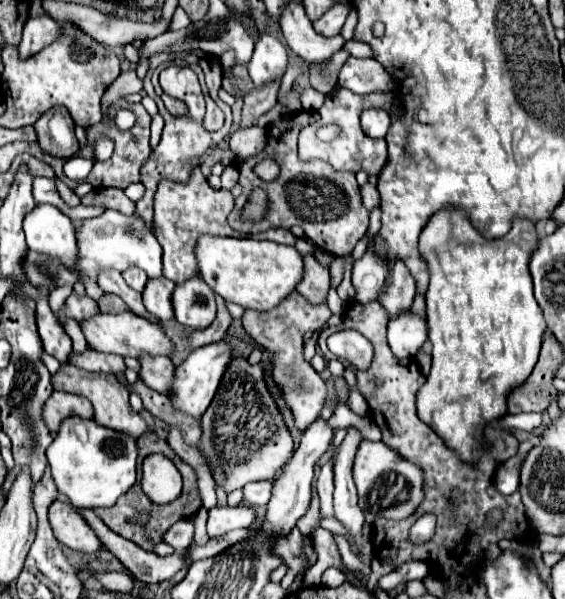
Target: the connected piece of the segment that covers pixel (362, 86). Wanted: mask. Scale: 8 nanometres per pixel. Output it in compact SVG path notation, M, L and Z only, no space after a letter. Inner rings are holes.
M348 57L348 61L342 65L338 85L360 95L394 89L390 75L376 59L358 59L358 57Z

